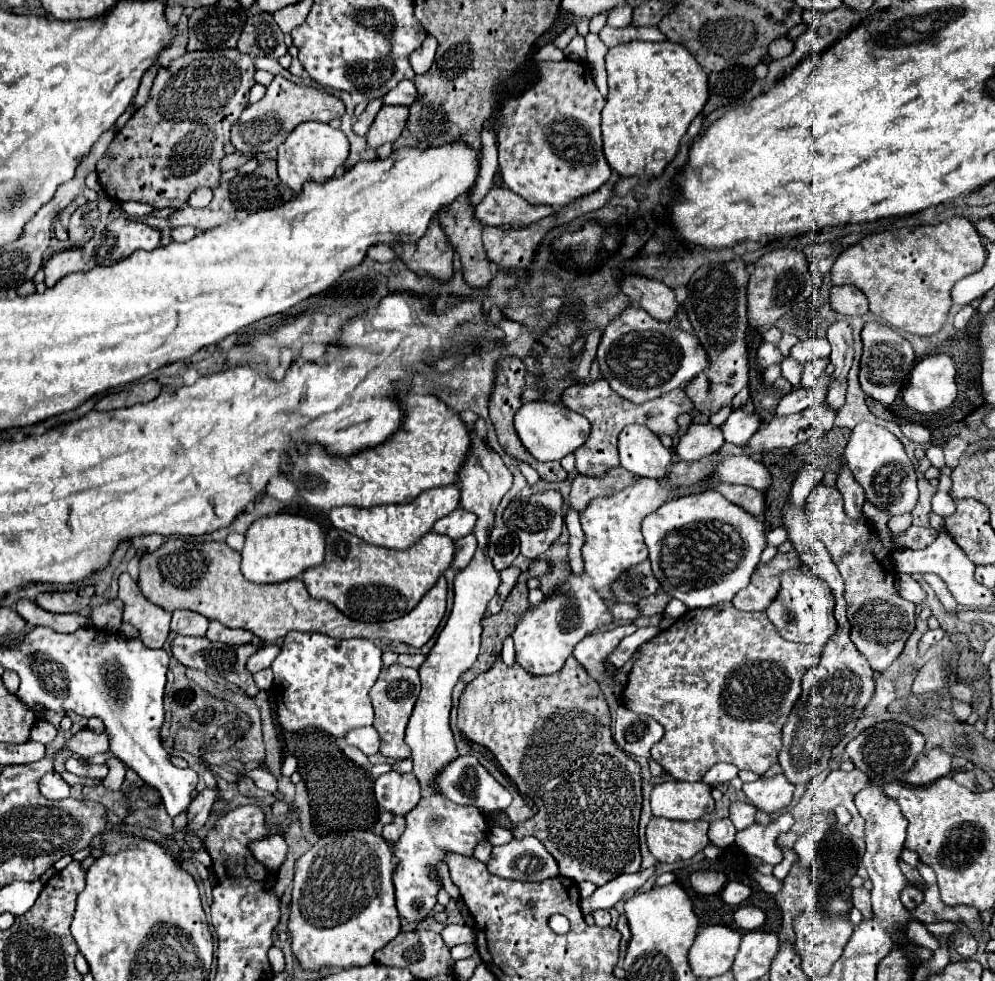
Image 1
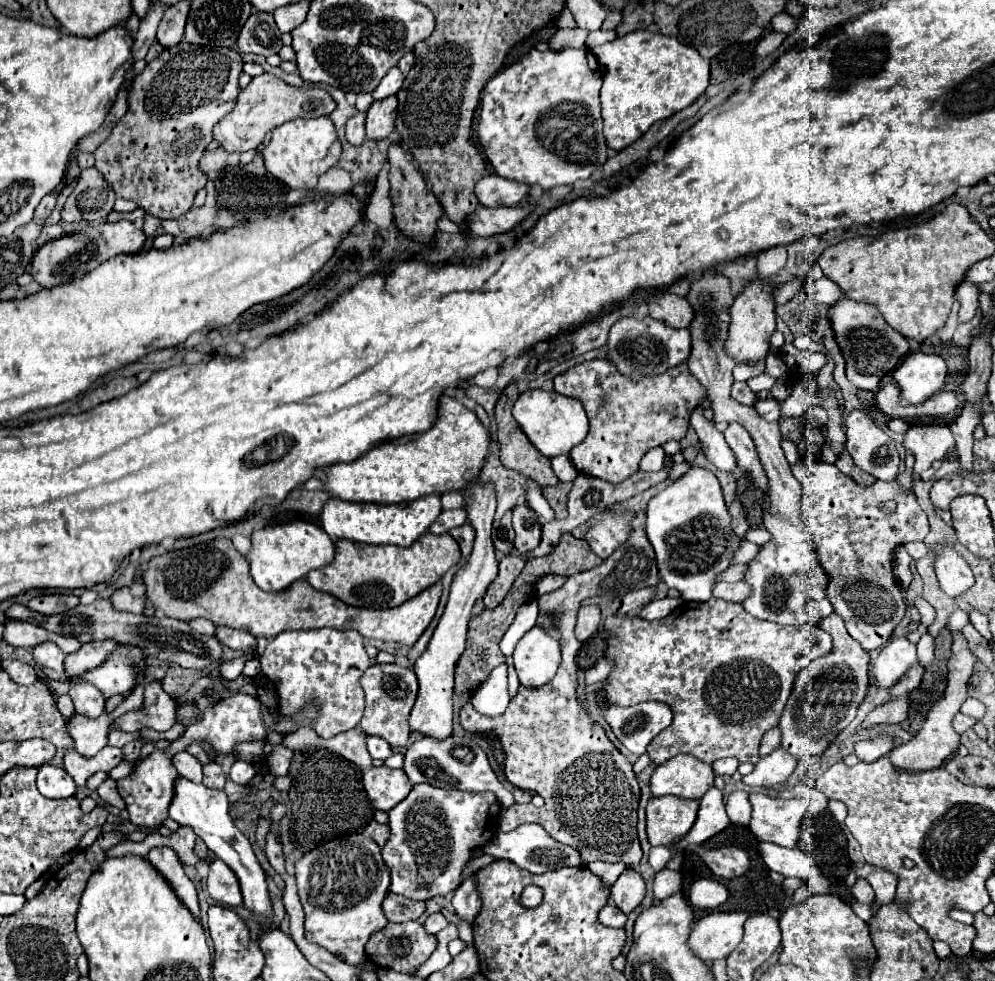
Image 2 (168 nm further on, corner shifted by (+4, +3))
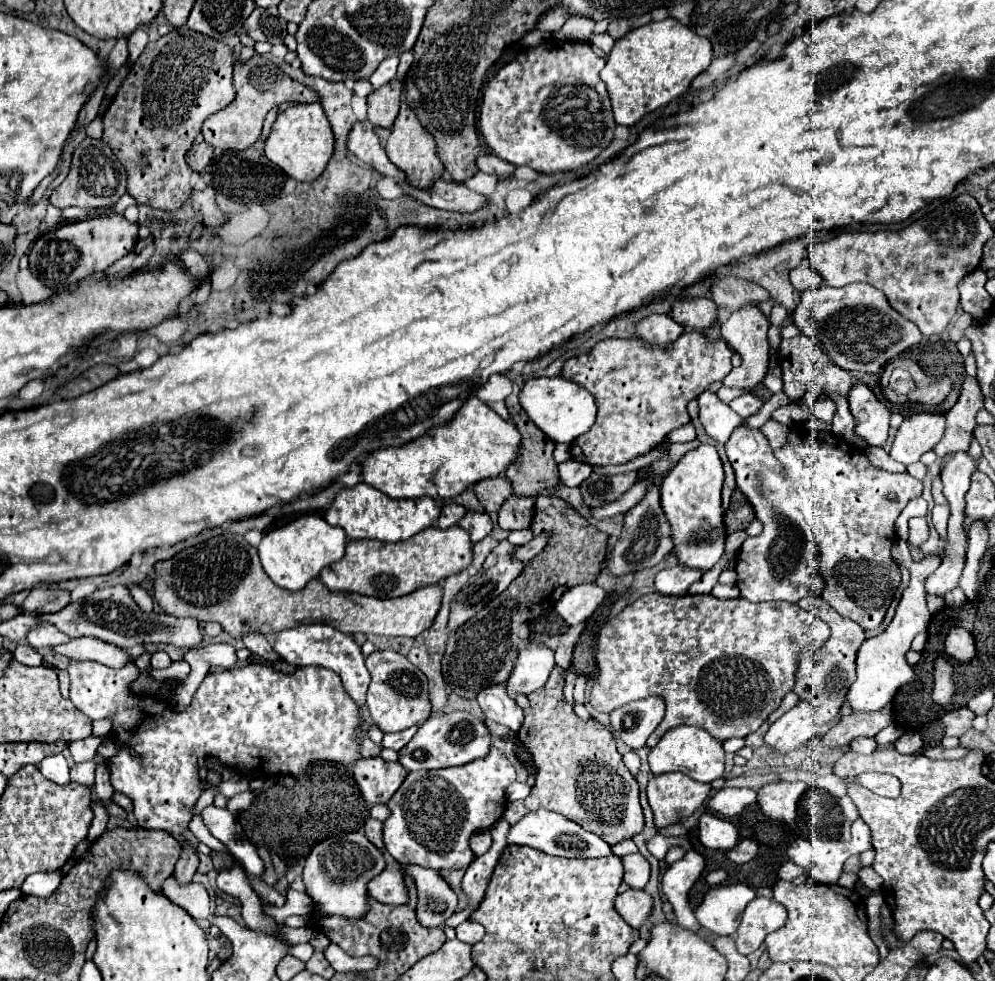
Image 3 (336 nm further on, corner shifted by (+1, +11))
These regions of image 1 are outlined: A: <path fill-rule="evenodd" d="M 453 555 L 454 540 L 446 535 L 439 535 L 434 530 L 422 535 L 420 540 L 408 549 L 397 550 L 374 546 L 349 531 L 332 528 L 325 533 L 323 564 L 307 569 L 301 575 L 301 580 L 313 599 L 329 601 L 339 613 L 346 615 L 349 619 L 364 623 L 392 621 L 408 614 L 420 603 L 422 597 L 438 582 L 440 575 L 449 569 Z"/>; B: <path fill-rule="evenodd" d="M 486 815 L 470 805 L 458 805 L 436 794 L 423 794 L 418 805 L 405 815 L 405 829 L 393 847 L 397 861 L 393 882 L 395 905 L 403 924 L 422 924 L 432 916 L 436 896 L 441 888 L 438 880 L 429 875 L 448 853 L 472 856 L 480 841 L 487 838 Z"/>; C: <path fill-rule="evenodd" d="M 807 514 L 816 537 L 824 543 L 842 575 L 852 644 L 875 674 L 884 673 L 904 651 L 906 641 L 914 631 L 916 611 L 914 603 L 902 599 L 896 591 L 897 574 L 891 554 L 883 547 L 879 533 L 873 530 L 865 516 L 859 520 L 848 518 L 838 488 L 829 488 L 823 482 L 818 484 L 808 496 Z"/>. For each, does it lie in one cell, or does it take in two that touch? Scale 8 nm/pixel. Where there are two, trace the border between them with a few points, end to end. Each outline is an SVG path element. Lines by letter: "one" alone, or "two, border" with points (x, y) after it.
A: one
B: one
C: one

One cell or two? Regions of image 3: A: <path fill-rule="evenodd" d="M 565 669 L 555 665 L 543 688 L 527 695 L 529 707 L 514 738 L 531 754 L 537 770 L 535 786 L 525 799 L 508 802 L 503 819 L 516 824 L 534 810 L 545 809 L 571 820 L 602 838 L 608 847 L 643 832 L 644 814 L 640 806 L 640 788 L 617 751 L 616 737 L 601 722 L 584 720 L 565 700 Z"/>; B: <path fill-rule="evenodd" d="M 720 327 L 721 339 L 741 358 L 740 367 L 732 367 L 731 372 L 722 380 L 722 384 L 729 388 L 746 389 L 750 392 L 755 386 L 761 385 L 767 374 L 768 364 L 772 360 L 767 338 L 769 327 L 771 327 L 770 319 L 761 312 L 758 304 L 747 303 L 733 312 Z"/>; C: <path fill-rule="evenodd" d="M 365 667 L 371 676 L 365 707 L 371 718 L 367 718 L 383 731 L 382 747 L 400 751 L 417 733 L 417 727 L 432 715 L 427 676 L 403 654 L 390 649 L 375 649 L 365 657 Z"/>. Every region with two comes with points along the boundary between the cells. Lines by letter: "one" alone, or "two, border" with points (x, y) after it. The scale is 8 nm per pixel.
A: one
B: one
C: two, border (416, 727), (412, 726), (402, 731), (384, 733)

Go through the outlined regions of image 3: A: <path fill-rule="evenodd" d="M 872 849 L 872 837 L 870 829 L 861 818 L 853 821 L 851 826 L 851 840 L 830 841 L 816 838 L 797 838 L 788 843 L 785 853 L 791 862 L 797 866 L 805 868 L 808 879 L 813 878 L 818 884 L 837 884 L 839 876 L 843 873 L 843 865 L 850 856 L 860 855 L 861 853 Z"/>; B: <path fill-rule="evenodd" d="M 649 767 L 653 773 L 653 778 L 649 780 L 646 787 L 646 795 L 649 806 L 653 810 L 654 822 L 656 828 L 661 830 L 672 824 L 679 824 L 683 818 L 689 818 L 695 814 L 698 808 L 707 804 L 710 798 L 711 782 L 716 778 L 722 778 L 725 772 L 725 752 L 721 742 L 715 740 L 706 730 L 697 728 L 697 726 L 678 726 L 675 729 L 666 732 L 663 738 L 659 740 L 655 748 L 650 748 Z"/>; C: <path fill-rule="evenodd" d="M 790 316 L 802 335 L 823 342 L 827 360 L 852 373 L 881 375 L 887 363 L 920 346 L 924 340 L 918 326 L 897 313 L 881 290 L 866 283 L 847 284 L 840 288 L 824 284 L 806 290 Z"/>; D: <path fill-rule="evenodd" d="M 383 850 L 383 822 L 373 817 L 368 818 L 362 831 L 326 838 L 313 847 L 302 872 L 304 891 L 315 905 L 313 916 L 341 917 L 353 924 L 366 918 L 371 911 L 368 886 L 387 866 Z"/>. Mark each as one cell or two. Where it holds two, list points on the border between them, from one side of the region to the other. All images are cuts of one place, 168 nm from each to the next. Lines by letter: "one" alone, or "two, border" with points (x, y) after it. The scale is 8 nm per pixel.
A: one
B: two, border (654, 775), (667, 772), (681, 772), (697, 781), (710, 783)
C: one
D: two, border (363, 830), (364, 835), (382, 851)

